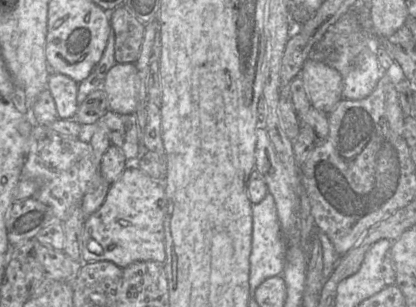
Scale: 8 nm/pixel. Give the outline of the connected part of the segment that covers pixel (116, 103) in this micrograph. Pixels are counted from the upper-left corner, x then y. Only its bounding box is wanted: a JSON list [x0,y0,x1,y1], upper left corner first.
[104,63,148,114]

